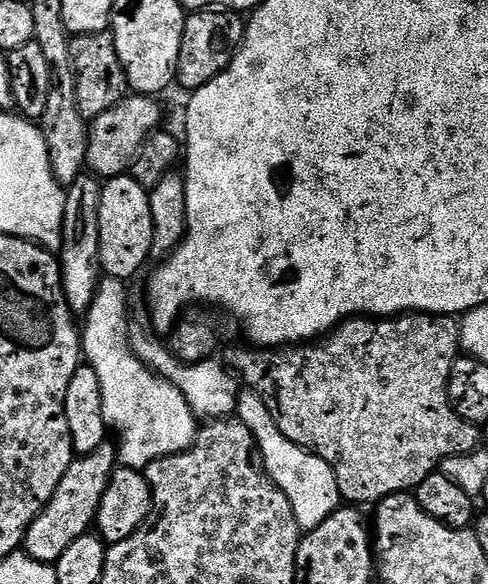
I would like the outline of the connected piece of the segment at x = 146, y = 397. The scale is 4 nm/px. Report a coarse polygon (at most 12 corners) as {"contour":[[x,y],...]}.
{"contour":[[122,281],[83,320],[120,467],[186,452],[199,417],[129,347]]}

